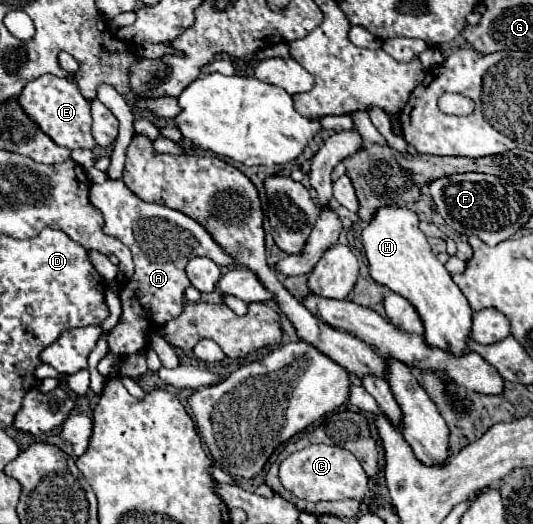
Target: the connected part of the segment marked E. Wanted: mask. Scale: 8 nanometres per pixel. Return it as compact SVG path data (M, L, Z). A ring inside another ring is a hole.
M43 74L37 80L31 80L23 88L23 92L19 96L19 104L23 106L27 116L31 116L39 124L39 128L43 128L43 132L47 132L51 136L51 140L55 140L55 144L65 146L69 150L75 150L75 148L93 150L97 146L97 142L91 136L89 102L81 96L79 88L73 80Z

